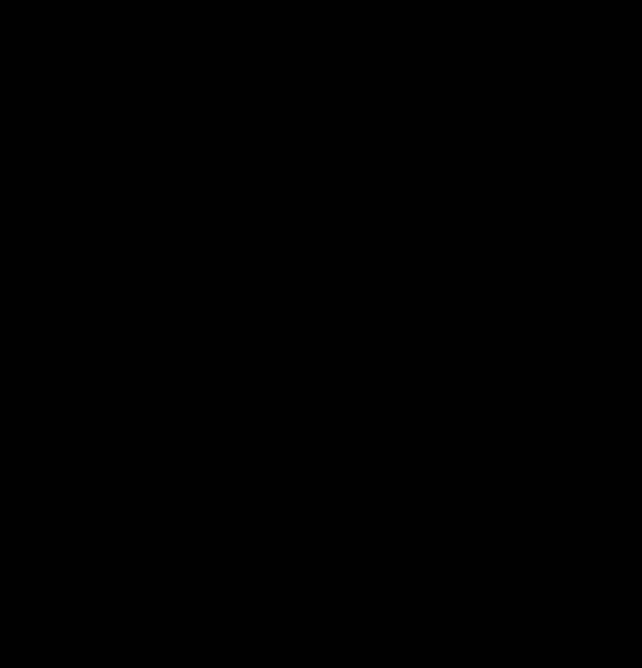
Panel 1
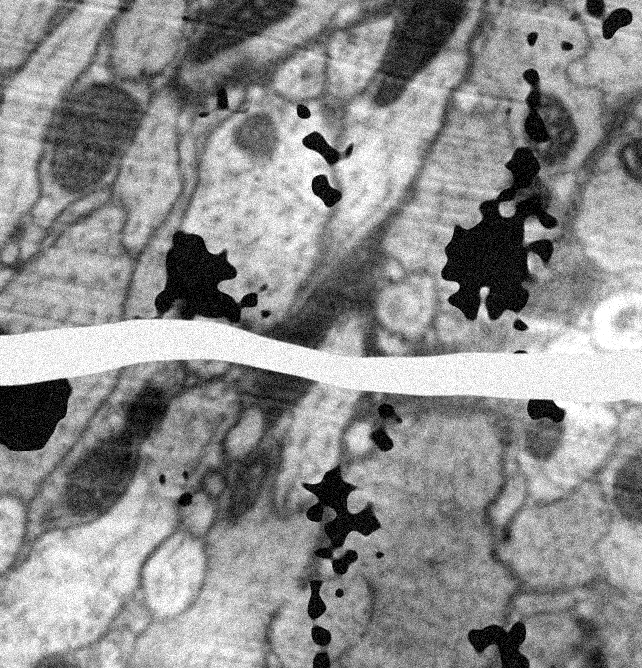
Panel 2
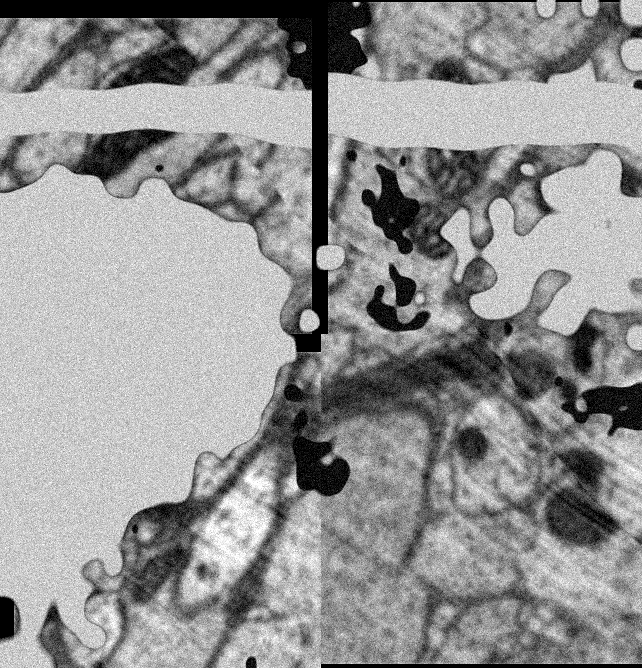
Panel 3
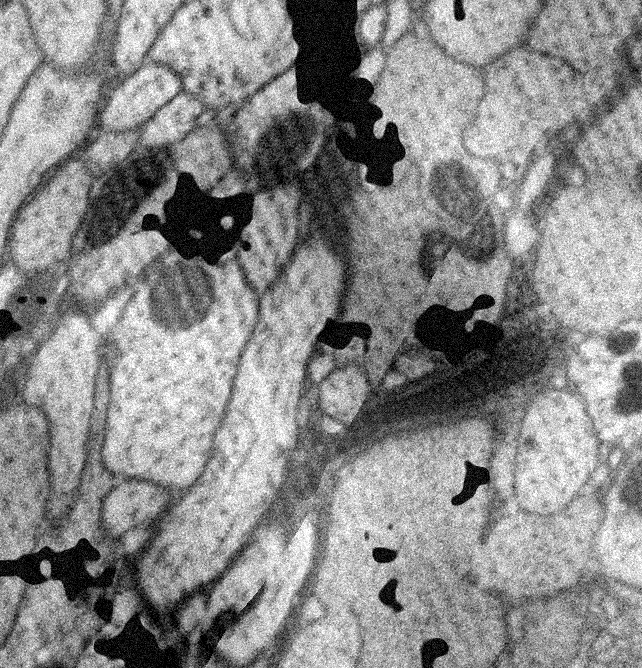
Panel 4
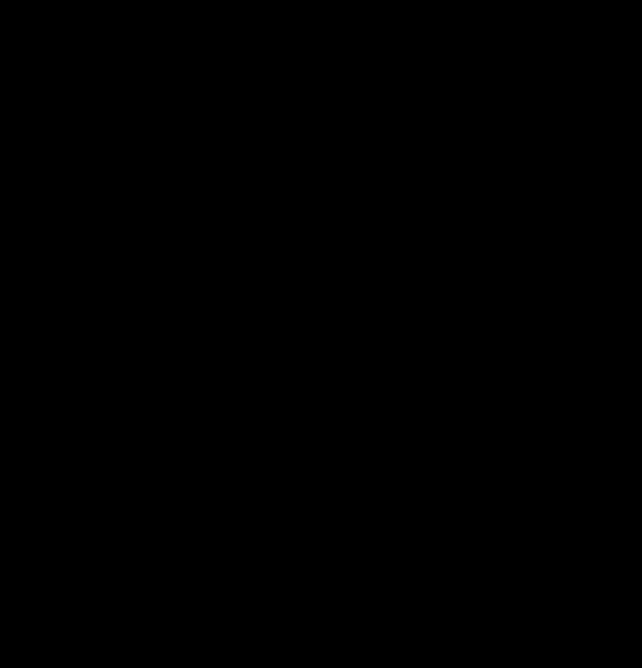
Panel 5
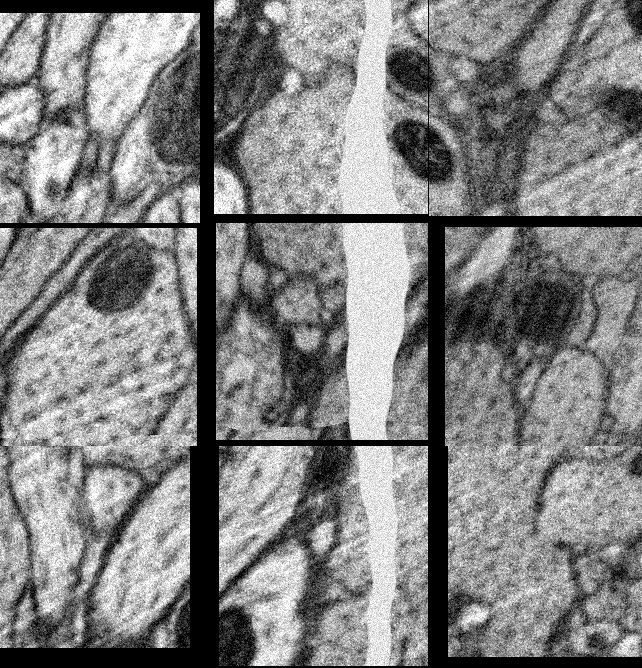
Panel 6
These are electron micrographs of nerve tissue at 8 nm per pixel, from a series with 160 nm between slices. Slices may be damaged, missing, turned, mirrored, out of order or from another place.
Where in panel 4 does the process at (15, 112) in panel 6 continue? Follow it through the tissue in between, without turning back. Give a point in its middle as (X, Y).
(131, 104)

